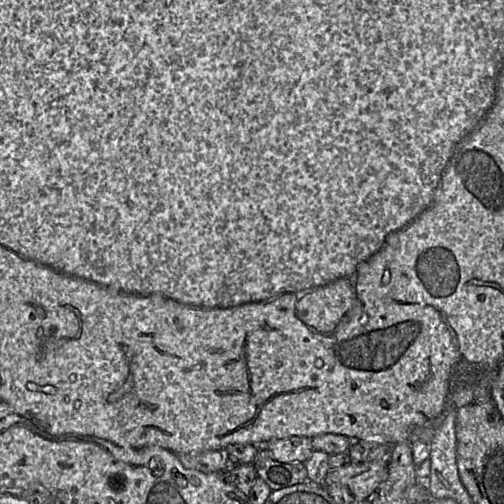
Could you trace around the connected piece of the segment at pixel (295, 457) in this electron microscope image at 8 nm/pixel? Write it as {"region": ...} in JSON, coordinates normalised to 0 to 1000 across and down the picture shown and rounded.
{"region":[[[599,865],[538,873],[520,887],[528,887],[542,909],[560,919],[603,919],[623,893],[619,871]]]}

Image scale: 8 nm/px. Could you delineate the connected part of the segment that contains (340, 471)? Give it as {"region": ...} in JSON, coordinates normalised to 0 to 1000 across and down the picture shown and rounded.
{"region":[[[750,913],[720,921],[690,919],[655,931],[641,954],[643,966],[687,964],[702,990],[728,990],[770,944],[770,915]]]}

